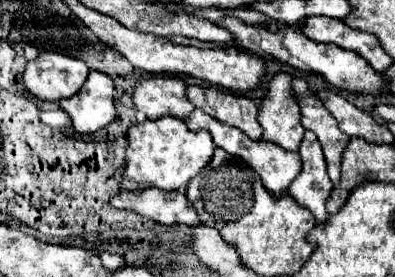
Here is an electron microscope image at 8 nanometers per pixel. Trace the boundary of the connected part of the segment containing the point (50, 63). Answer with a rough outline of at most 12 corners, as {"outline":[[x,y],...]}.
{"outline":[[43,51],[23,71],[27,93],[41,101],[73,97],[89,67]]}

